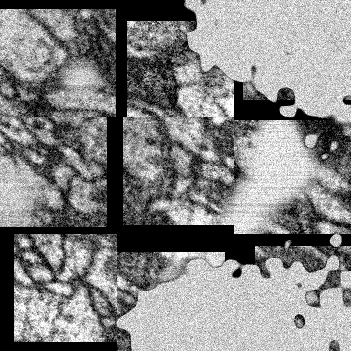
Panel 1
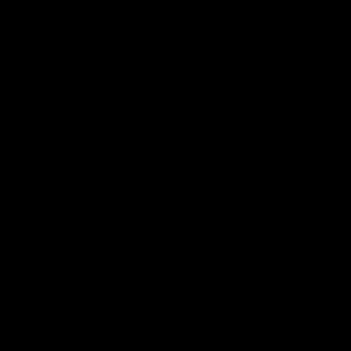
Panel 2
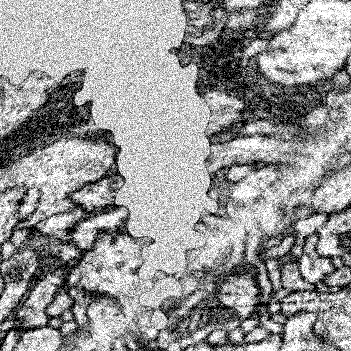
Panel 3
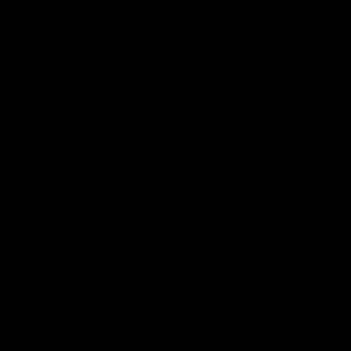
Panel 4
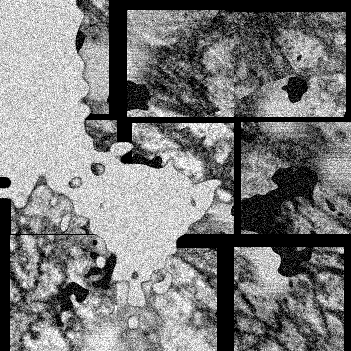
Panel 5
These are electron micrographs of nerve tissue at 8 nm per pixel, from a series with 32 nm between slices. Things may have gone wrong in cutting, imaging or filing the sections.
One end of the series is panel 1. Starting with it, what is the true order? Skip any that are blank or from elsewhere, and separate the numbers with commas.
1, 5, 3

